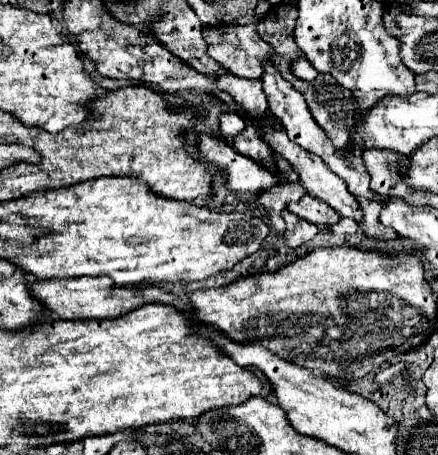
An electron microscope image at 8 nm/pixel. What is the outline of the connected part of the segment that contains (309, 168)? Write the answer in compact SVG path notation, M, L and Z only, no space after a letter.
M276 125L274 131L266 133L264 139L270 143L272 151L276 151L280 157L284 157L288 163L292 163L292 165L298 169L298 173L300 173L300 183L304 185L304 189L306 189L308 195L318 197L320 201L328 203L332 209L338 211L340 217L350 217L350 219L354 219L354 221L358 221L358 223L362 221L362 215L364 215L364 213L362 213L362 207L360 207L358 199L346 189L346 183L344 183L338 175L334 175L334 173L324 165L324 161L322 161L320 157L314 159L312 153L308 153L306 149L300 149L300 145L296 145L296 143L292 143L292 141L288 141L288 137L286 137L286 133L284 133L284 129L282 129L280 125Z

